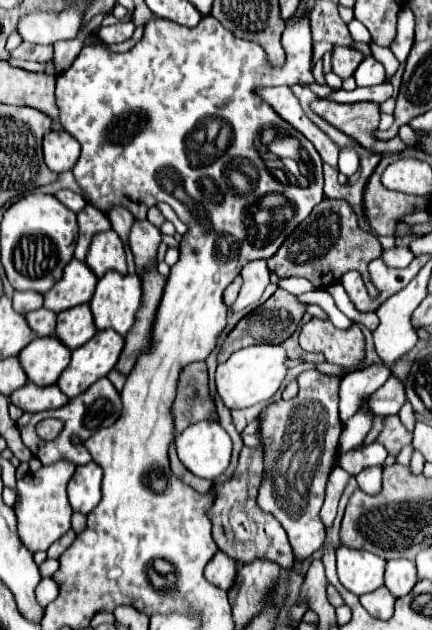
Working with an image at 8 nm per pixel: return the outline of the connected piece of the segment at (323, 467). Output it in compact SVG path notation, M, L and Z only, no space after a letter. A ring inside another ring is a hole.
M307 370L299 374L299 394L285 402L273 402L261 412L261 436L265 440L265 474L259 488L257 504L261 510L273 514L281 526L285 528L295 558L309 558L317 552L325 542L325 528L319 518L319 510L325 496L327 476L333 468L333 458L337 456L339 448L339 434L343 424L339 422L337 406L339 406L339 378L325 376L317 370Z

